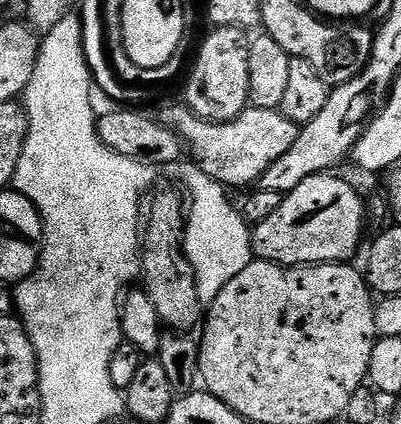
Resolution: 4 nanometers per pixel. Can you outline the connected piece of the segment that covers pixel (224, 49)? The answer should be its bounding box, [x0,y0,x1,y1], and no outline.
[184,27,251,123]

